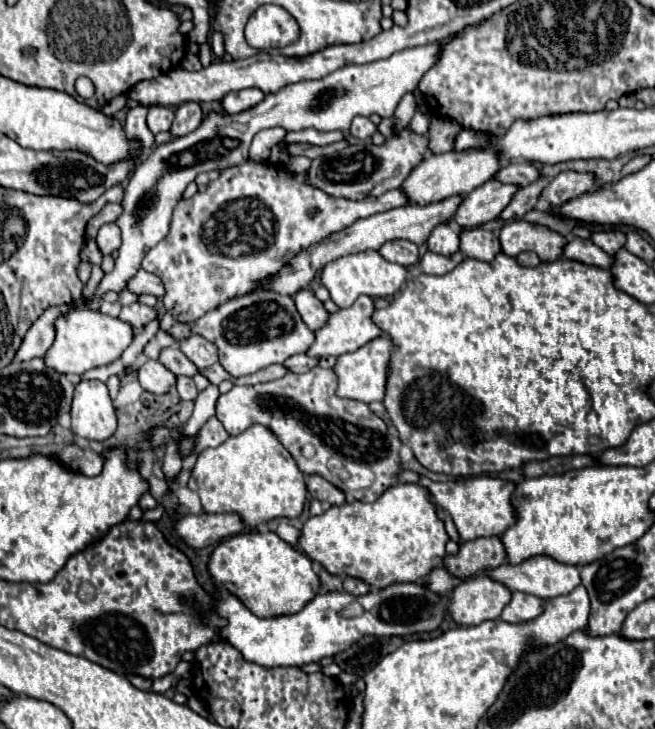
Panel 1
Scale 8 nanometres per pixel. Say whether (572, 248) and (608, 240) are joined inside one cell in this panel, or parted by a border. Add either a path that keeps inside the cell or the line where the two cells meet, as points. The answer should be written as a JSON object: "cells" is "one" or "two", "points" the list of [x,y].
{"cells":"two","points":[[591,239],[592,242],[596,244],[597,247],[602,248],[604,252],[607,252],[608,254],[614,256]]}

